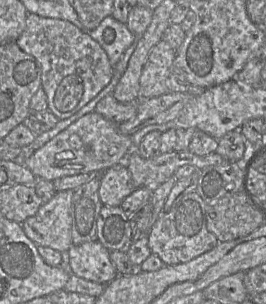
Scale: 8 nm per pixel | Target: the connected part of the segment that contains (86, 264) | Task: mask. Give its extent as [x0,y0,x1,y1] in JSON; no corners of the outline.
[68,240,118,284]

